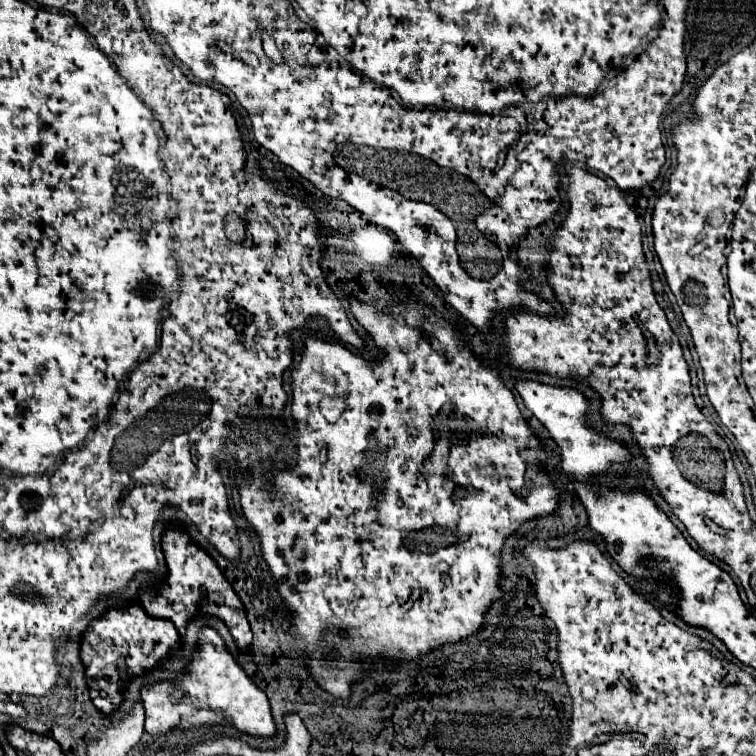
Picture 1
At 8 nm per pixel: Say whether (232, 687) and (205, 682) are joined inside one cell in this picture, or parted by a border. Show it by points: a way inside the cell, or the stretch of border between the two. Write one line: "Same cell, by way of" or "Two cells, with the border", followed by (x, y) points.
Same cell, by way of (219, 680)

